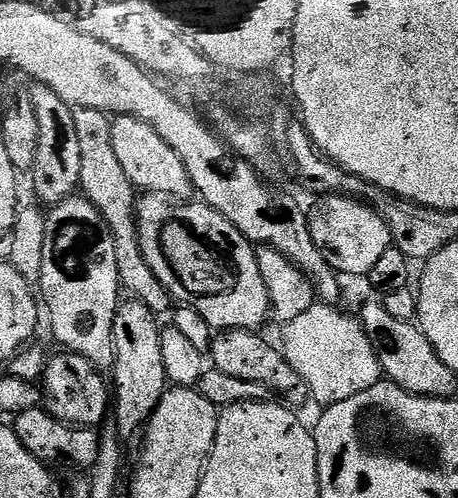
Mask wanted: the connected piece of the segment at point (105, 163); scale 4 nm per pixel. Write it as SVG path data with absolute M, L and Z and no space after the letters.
M77 107L73 110L73 122L77 128L77 142L81 148L81 177L79 186L82 194L105 217L109 229L113 233L113 249L117 249L117 273L120 288L130 298L145 304L150 311L170 312L173 300L170 293L157 281L157 273L149 269L149 261L145 261L145 253L139 240L139 221L137 218L137 189L125 177L125 169L121 169L121 160L113 149L112 120L106 111Z

